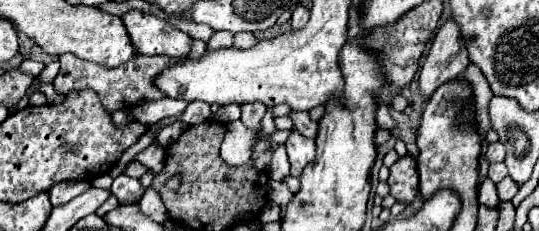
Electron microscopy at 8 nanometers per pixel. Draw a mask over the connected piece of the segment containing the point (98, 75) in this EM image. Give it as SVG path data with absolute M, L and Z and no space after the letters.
M61 56L61 70L57 74L57 78L53 80L55 92L57 94L67 94L69 90L81 90L81 88L93 88L103 106L107 108L107 112L115 112L121 108L127 108L131 104L137 104L139 100L159 100L165 94L159 92L159 88L155 88L153 78L167 68L169 64L175 64L173 58L167 56L135 56L135 60L129 60L127 64L121 64L119 68L101 68L97 64L87 64L87 60L79 60L77 56Z

